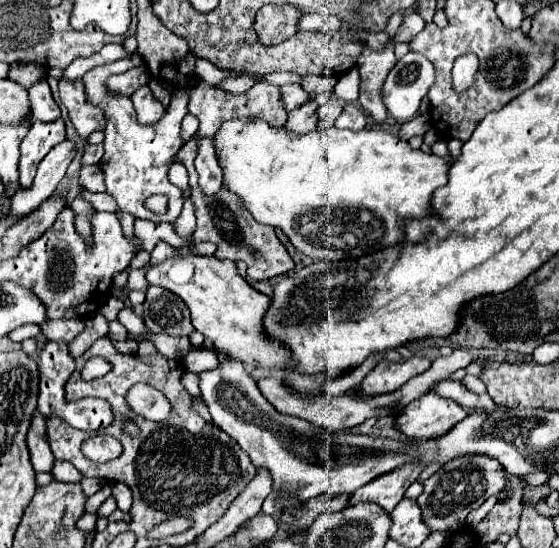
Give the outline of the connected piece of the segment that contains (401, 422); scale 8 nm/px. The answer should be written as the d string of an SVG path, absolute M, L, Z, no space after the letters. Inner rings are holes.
M424 394L424 398L416 398L414 402L410 402L410 406L406 406L400 416L396 418L396 426L406 434L406 436L414 436L416 440L422 438L440 438L442 434L446 434L446 430L450 430L450 426L456 426L458 422L462 422L464 418L464 408L460 404L456 404L454 400L442 398L438 394Z

